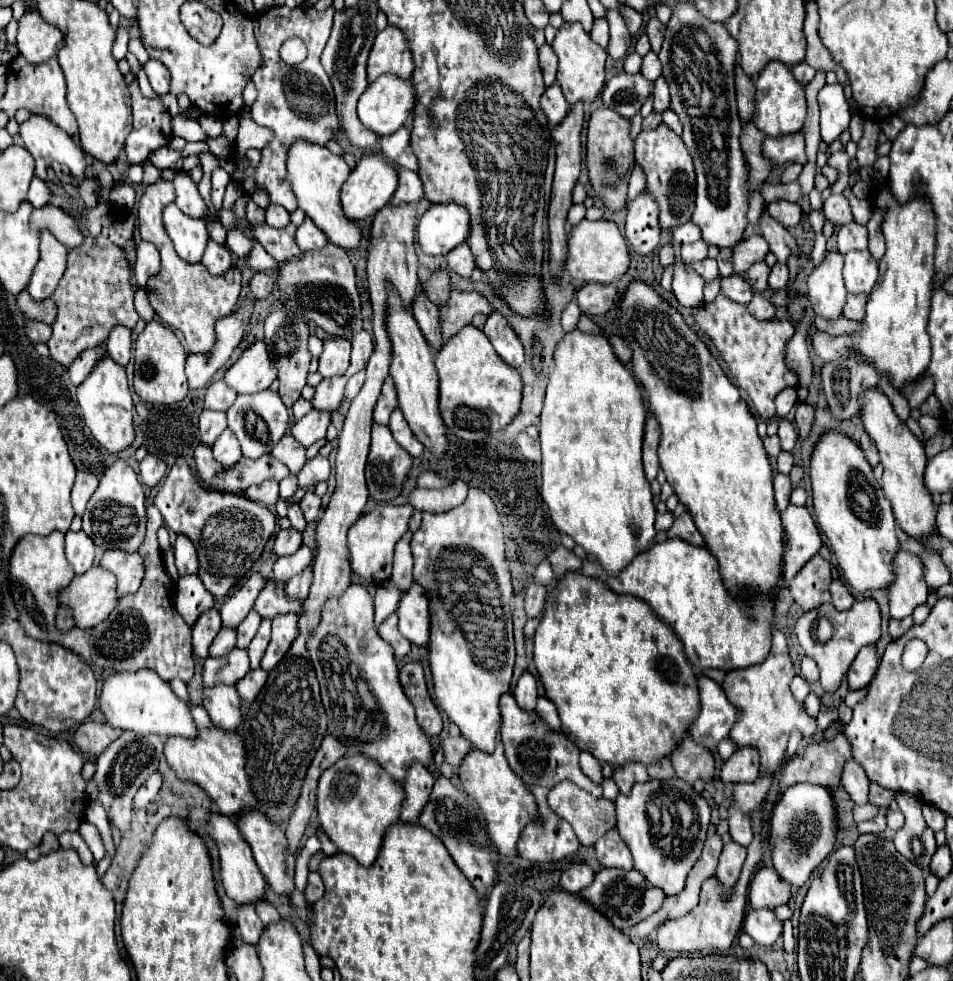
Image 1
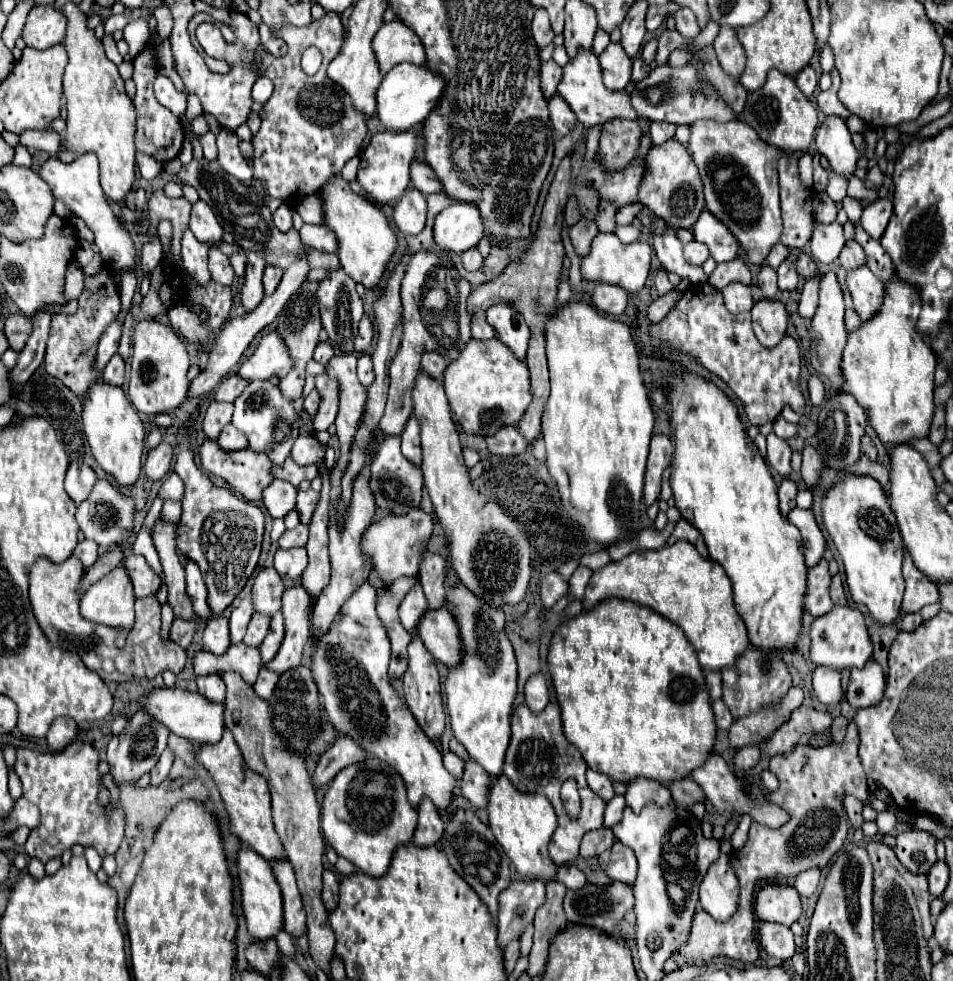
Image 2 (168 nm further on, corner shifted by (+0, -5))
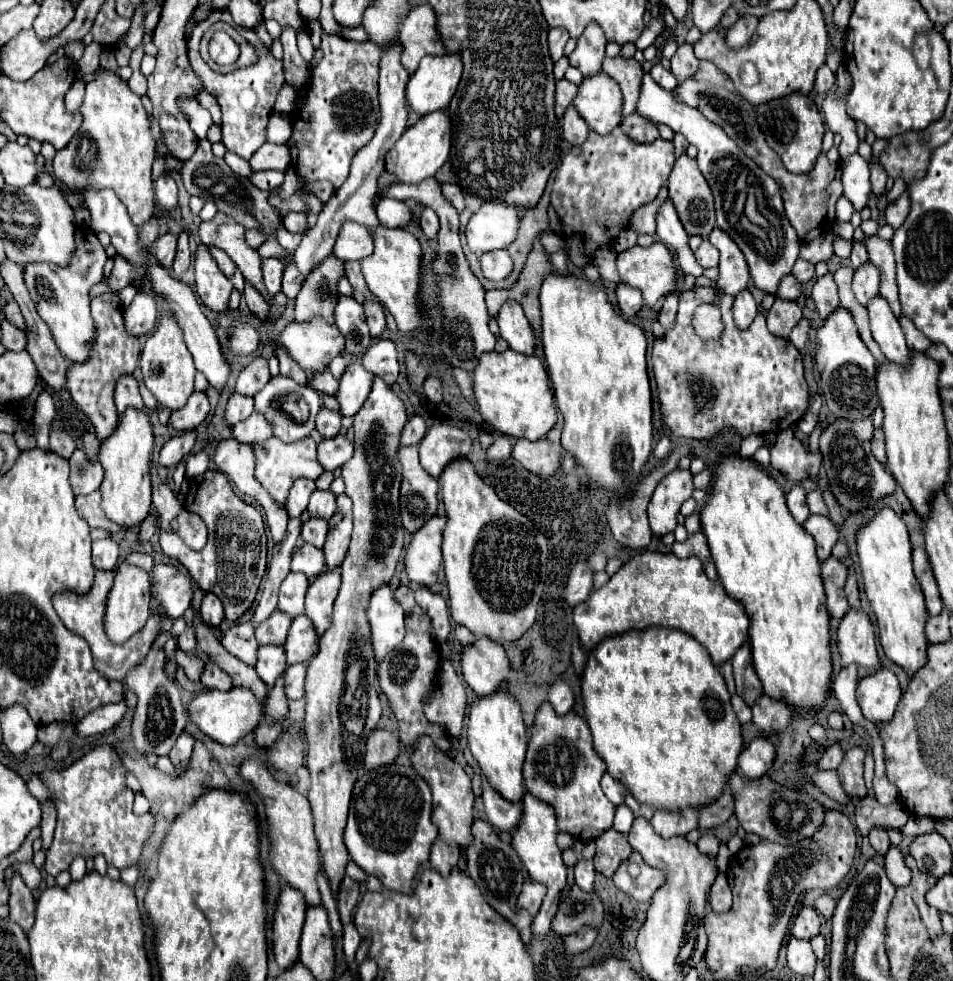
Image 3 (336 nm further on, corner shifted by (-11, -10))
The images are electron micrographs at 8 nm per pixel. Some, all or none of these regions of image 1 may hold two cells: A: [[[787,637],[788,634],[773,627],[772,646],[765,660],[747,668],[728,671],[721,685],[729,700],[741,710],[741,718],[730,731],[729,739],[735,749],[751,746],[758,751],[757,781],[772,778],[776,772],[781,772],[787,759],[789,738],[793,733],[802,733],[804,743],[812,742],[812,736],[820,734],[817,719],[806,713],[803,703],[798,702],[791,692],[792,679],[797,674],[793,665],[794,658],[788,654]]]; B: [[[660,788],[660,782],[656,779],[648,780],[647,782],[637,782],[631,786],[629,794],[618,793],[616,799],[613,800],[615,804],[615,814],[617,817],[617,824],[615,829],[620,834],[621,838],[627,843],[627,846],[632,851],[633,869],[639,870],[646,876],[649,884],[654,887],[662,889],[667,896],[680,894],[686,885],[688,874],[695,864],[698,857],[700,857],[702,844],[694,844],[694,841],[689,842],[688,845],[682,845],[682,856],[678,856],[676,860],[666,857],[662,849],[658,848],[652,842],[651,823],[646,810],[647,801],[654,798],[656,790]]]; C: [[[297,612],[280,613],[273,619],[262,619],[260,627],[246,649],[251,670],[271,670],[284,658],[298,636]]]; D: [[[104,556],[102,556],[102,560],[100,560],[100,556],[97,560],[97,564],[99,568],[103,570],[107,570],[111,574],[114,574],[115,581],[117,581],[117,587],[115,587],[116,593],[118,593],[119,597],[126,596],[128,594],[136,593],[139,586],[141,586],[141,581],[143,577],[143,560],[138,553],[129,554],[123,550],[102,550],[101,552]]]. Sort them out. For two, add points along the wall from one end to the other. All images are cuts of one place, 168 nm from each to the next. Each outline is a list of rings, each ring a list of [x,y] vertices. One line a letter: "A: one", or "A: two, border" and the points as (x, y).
A: one
B: one
C: two, border (271, 619), (270, 636), (259, 666)
D: one

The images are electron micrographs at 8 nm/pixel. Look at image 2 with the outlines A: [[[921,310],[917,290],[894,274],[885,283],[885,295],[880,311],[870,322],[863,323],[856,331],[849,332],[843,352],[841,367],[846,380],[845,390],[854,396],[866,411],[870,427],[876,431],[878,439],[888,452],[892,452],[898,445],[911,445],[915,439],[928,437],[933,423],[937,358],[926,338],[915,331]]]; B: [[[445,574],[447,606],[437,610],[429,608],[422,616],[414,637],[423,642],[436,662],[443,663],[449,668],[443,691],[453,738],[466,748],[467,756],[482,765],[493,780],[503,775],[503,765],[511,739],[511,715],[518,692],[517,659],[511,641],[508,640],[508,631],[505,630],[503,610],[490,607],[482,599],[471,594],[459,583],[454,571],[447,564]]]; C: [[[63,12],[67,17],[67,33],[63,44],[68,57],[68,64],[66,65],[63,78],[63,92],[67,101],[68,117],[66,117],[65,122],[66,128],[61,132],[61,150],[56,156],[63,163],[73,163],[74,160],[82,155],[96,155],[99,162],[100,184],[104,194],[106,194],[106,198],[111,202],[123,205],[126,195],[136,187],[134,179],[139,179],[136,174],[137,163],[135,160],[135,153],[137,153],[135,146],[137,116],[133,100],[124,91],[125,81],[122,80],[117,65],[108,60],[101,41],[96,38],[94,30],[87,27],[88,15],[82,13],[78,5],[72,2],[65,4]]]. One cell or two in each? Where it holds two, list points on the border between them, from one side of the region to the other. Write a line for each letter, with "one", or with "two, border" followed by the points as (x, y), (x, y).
A: one
B: two, border (447, 606), (447, 609), (457, 623), (462, 642), (461, 661), (456, 666), (448, 667)
C: one

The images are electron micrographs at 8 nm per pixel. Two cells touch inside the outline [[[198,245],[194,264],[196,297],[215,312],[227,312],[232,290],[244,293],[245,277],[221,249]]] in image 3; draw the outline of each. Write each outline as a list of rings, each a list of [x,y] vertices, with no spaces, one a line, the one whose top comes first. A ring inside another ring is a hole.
[[[203,243],[198,245],[194,264],[196,297],[215,312],[227,312],[229,297],[234,287],[228,283],[227,277],[210,256],[210,247]]]
[[[210,247],[210,256],[215,259],[218,268],[220,268],[221,272],[227,277],[228,283],[231,283],[238,292],[244,293],[245,277],[243,277],[242,272],[239,271],[238,266],[229,259],[229,255],[223,253],[221,249]]]

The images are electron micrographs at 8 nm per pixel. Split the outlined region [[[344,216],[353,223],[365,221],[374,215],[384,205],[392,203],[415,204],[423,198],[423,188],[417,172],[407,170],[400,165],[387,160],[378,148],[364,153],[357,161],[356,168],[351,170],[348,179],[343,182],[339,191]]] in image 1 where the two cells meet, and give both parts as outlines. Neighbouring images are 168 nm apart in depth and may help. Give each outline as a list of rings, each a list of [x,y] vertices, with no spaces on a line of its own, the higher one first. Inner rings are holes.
[[[378,148],[364,153],[339,191],[344,216],[353,223],[365,221],[370,216],[374,217],[384,205],[391,203],[397,185],[398,177],[395,163],[387,160]]]
[[[396,166],[398,185],[391,198],[393,205],[415,204],[423,198],[423,188],[417,172]]]

